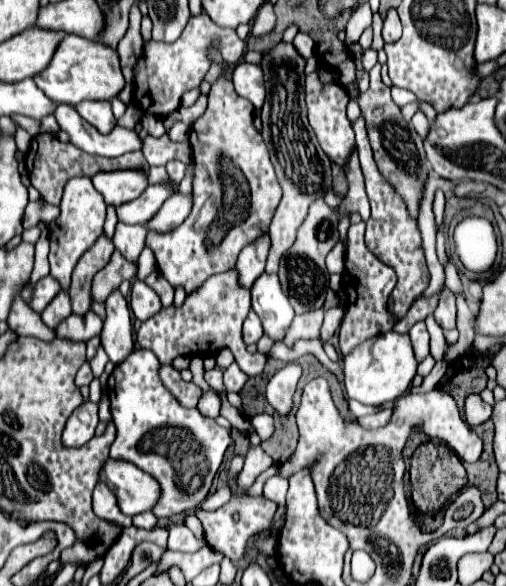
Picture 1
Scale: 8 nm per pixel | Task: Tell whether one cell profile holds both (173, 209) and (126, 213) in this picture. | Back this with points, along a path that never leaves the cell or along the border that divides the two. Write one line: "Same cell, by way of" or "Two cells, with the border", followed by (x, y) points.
Two cells, with the border (145, 225), (145, 223), (151, 221), (156, 212), (164, 205), (164, 202), (173, 194)

